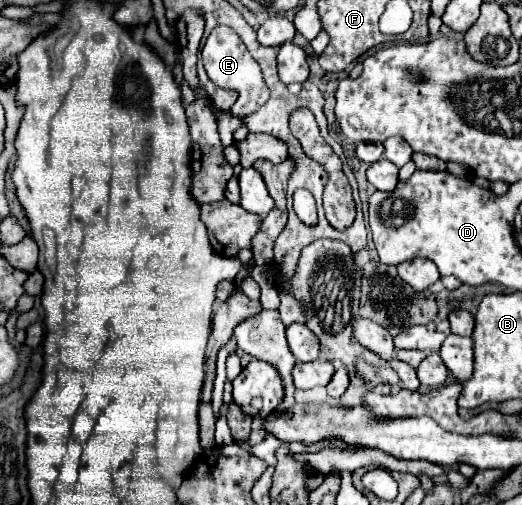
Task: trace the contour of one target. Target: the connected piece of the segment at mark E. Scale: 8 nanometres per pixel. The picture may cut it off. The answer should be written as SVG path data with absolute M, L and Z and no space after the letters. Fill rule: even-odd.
M216 26L212 30L212 34L204 42L202 60L204 60L204 68L208 72L208 78L216 86L238 92L238 100L230 110L234 116L248 116L248 114L256 112L270 98L270 90L268 90L268 86L266 86L266 82L262 78L260 66L250 56L250 52L244 48L244 42L240 40L240 36L236 36L236 32L232 28Z

